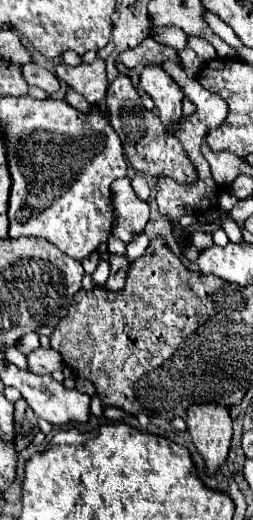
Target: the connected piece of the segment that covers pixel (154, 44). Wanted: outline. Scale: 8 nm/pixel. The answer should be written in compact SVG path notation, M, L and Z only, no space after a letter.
M153 37L139 43L135 49L129 49L129 51L121 53L121 63L127 65L127 67L137 67L137 65L145 67L145 65L151 65L151 63L165 63L169 59L179 63L177 51L167 47L167 45L161 45Z

